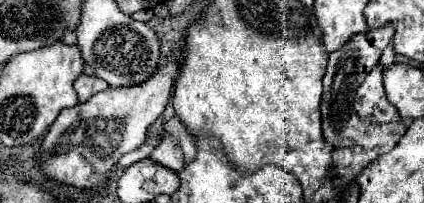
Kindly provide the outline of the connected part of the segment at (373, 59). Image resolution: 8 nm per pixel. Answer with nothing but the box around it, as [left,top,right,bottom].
[321,25,407,181]

